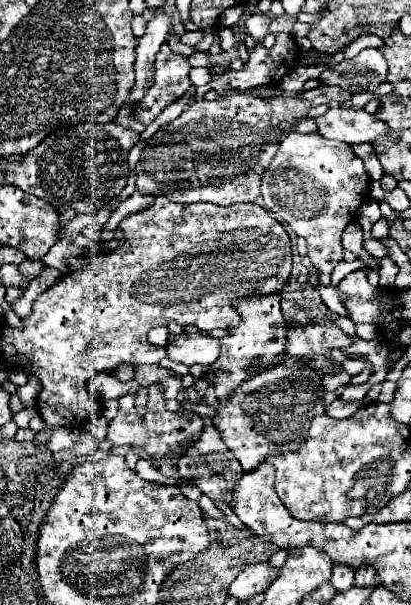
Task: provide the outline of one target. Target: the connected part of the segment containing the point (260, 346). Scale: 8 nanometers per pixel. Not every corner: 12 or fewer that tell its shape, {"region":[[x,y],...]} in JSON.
{"region":[[280,296],[232,300],[242,322],[214,362],[216,398],[286,356]]}

